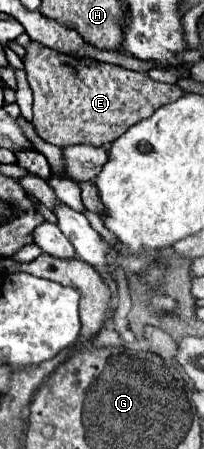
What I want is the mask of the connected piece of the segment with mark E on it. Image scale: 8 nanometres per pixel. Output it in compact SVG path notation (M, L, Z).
M28 42L24 50L22 62L34 92L34 130L44 142L60 148L74 144L112 144L126 128L150 118L160 106L184 94L176 84L157 82L148 78L148 74L112 64L84 64L44 44Z

